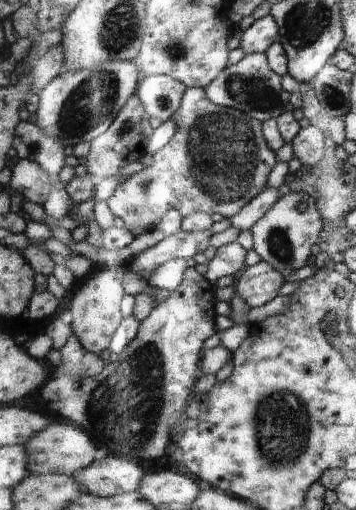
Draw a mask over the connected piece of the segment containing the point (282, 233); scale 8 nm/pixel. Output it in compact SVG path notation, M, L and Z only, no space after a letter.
M312 189L292 190L290 194L281 198L268 212L267 217L254 227L252 232L255 244L253 247L262 260L270 262L284 276L289 276L294 271L310 265L308 261L313 256L312 249L314 245L322 241L325 226L322 217Z

